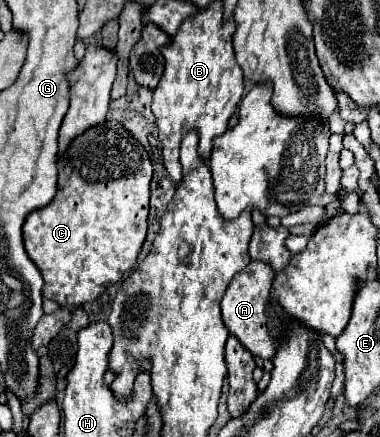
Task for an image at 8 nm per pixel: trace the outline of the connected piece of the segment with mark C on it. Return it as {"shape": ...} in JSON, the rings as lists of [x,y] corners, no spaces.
{"shape":[[[108,120],[70,144],[70,150],[58,162],[58,172],[58,194],[54,202],[42,210],[34,210],[34,214],[26,218],[24,246],[46,282],[42,290],[44,298],[60,306],[76,308],[100,298],[110,284],[122,280],[126,272],[136,268],[148,230],[152,164],[144,146],[120,122]]]}

